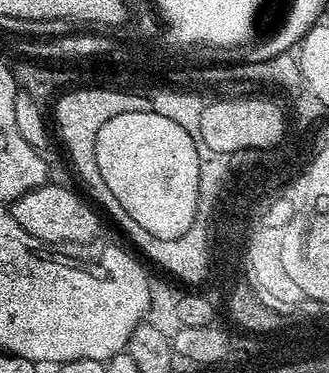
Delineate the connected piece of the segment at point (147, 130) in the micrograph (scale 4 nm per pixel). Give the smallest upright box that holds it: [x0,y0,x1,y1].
[95,108,198,240]

